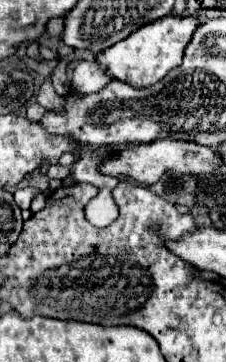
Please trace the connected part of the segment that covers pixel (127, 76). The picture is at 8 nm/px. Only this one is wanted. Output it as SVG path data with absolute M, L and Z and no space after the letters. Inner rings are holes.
M197 16L161 18L159 22L153 22L151 26L143 26L141 30L137 30L135 34L131 34L131 38L125 38L123 42L117 42L115 46L107 48L105 52L99 52L95 56L95 62L113 80L125 82L133 88L147 88L147 86L159 82L169 70L181 66L183 50L189 44L197 26L199 26Z

